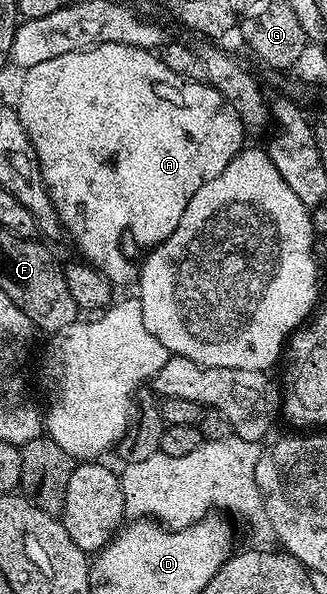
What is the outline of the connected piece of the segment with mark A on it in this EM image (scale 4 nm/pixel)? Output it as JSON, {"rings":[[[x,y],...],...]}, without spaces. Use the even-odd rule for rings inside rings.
{"rings":[[[100,44],[91,50],[68,52],[64,56],[56,56],[56,60],[44,60],[44,64],[36,64],[21,77],[22,87],[18,90],[18,102],[16,101],[18,119],[24,132],[32,140],[34,151],[40,160],[42,179],[50,194],[50,202],[60,216],[63,231],[68,238],[70,234],[71,240],[78,245],[78,250],[82,253],[79,255],[91,266],[95,266],[115,287],[121,288],[129,282],[131,285],[137,279],[140,269],[139,263],[130,259],[137,252],[138,246],[153,248],[168,240],[168,236],[176,232],[176,224],[180,224],[180,216],[184,216],[188,200],[192,200],[192,196],[196,196],[196,192],[200,192],[204,184],[216,180],[216,176],[220,176],[220,172],[224,172],[224,168],[228,168],[230,161],[243,149],[244,131],[240,116],[232,108],[232,104],[228,104],[228,100],[224,100],[224,96],[216,92],[216,88],[206,82],[193,82],[176,76],[176,72],[168,72],[157,53],[128,44]]]}

